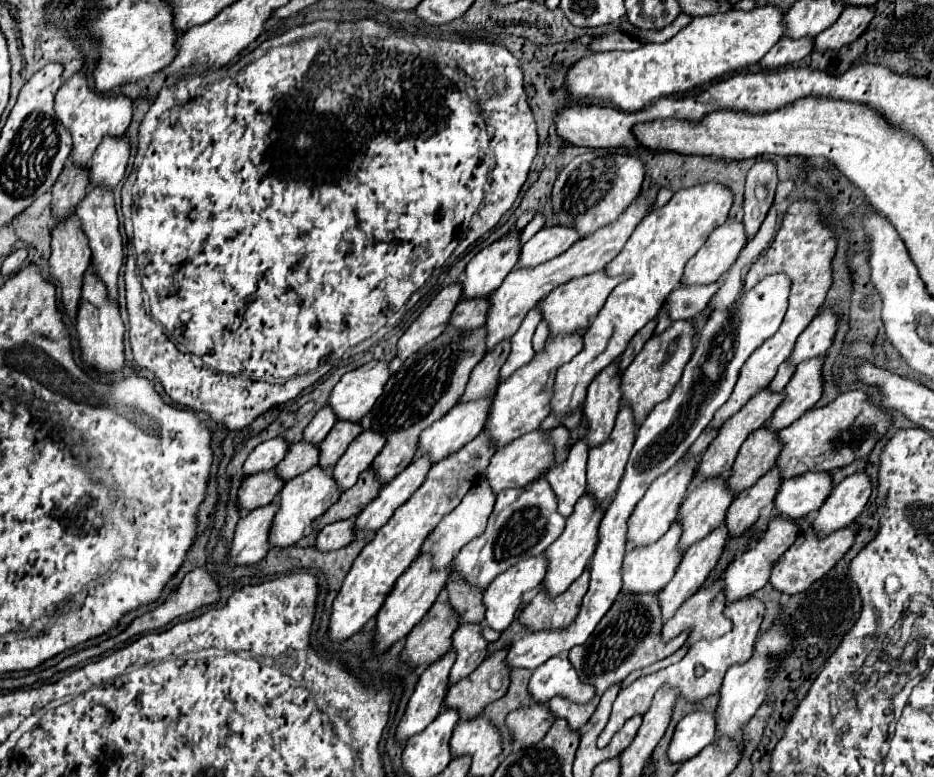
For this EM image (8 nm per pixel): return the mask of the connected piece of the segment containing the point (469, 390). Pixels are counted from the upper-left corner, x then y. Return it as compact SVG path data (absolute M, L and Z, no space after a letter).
M511 340L499 342L499 346L495 346L495 350L485 354L485 358L473 368L469 384L465 388L465 394L463 394L461 402L485 398L485 396L489 396L497 388L499 370L505 364L509 352L511 352Z

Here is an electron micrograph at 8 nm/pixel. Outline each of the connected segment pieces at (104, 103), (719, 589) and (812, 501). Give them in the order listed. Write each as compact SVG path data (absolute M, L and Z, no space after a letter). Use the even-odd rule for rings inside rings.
M79 70L73 78L63 82L61 88L57 90L55 114L69 128L73 138L73 150L69 160L85 166L105 134L111 134L111 136L125 134L131 122L131 100L125 94L103 94L103 92L91 90L87 84L85 70Z
M723 576L709 584L701 586L691 598L683 602L683 606L677 610L677 614L665 622L663 626L663 640L675 638L685 628L691 628L691 634L687 638L689 644L695 644L697 640L711 640L727 634L731 630L731 620L725 618L725 590L723 590Z
M805 472L803 476L789 478L781 484L775 498L775 508L781 516L797 520L819 510L833 490L829 472Z

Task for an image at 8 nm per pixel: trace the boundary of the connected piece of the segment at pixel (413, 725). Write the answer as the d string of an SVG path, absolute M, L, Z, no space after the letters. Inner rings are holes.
M449 650L445 656L441 656L441 660L425 668L407 704L405 716L397 728L397 740L405 742L407 738L419 734L443 710L443 700L447 696L447 682L453 662L455 650Z

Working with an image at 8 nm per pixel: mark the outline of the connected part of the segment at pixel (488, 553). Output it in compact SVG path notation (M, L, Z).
M545 476L531 486L503 490L497 494L495 510L485 532L467 542L453 558L453 572L461 574L471 586L487 588L493 578L505 572L509 566L545 552L547 546L551 546L561 536L563 528L565 518L557 512L557 500Z

